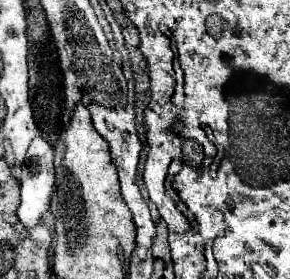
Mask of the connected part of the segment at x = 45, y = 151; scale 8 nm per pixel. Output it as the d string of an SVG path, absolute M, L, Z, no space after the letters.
M36 136L20 168L22 202L18 218L24 226L34 228L48 212L50 194L54 188L54 150L44 136Z

